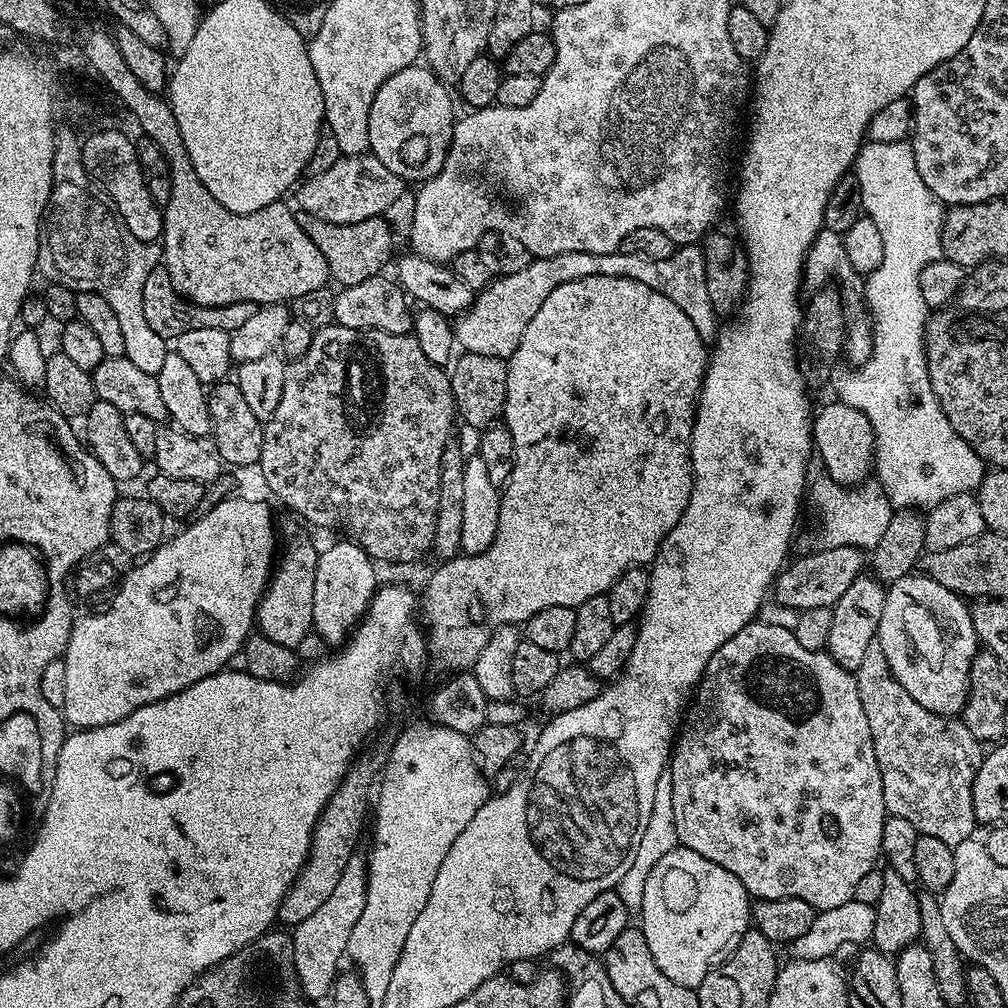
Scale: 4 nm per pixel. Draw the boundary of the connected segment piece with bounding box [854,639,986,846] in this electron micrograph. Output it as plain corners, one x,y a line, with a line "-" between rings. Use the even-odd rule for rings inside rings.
879,639
872,640
866,646
866,655
862,657
862,666
855,670
858,694
862,698
862,710
870,722
870,734
874,742
875,758
878,759
879,773
882,774
882,792
885,809
898,818
906,818
916,827
921,836
939,838
950,845
961,844
973,839
978,821
974,814
974,778
982,766
986,752
981,741
976,740
967,730
963,719
944,717
934,714
924,706
918,706
910,694
894,678
882,654

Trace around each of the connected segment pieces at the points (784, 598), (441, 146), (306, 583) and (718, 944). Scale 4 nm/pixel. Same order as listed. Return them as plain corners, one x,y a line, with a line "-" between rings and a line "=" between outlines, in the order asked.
857,545
821,547
819,551
812,552
809,556
800,556
796,561
793,559
776,577
774,596
776,592
775,599
779,603
800,612
814,610
814,606
831,608
838,602
838,598
842,598
842,594
846,594
850,582
854,582
854,578
858,578
865,571
866,556
=
413,66
398,70
398,74
390,74
382,86
374,94
374,102
370,102
370,142
371,155
378,158
387,170
393,171
405,182
423,182
434,178
438,170
446,162
446,154
452,141
452,96
448,93
449,85
439,80
427,66
=
296,540
288,549
279,553
274,564
274,571
268,586
256,605
256,624
259,635
278,642
293,650
309,635
313,635
312,619
314,618
314,570
318,548
308,540
=
678,846
670,850
670,854
654,866
654,870
650,870
638,919
638,927
644,931
646,946
650,946
654,962
658,962
658,970
662,970
666,978
678,982
678,986
696,990
708,971
727,960
738,942
742,942
744,935
750,931
750,897
742,882
738,882
730,870
722,870
718,862
710,862
710,858
694,854
694,850

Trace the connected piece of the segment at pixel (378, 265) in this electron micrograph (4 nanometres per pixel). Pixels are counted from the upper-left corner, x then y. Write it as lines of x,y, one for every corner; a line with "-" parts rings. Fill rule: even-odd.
300,210
296,212
296,221
298,226
302,226
306,238
310,238
310,242
314,242
314,246
318,246
322,258
326,258
328,275
333,281
337,280
337,285
349,288
358,282
366,282
366,278
379,276
385,271
384,267
387,266
388,259
390,259
389,264
393,259
392,240
394,241
394,233
392,228
384,221
383,215
366,218
365,221
354,225
336,225
334,222
323,221
322,218
316,217
312,213

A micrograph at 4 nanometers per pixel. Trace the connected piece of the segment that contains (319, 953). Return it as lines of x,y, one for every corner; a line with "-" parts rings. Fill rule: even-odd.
353,854
348,865
343,868
337,884
334,885
330,898
326,898
326,902
322,902
322,906
318,906
318,910
314,910
314,914
306,918
306,922
297,924
291,929
294,970
300,983
301,993
309,1001
320,1000
323,996
325,999
331,993
332,983
341,971
340,959
345,959
348,950
354,922
358,922
358,917
362,914
362,906
366,906
367,885
367,859
363,855

